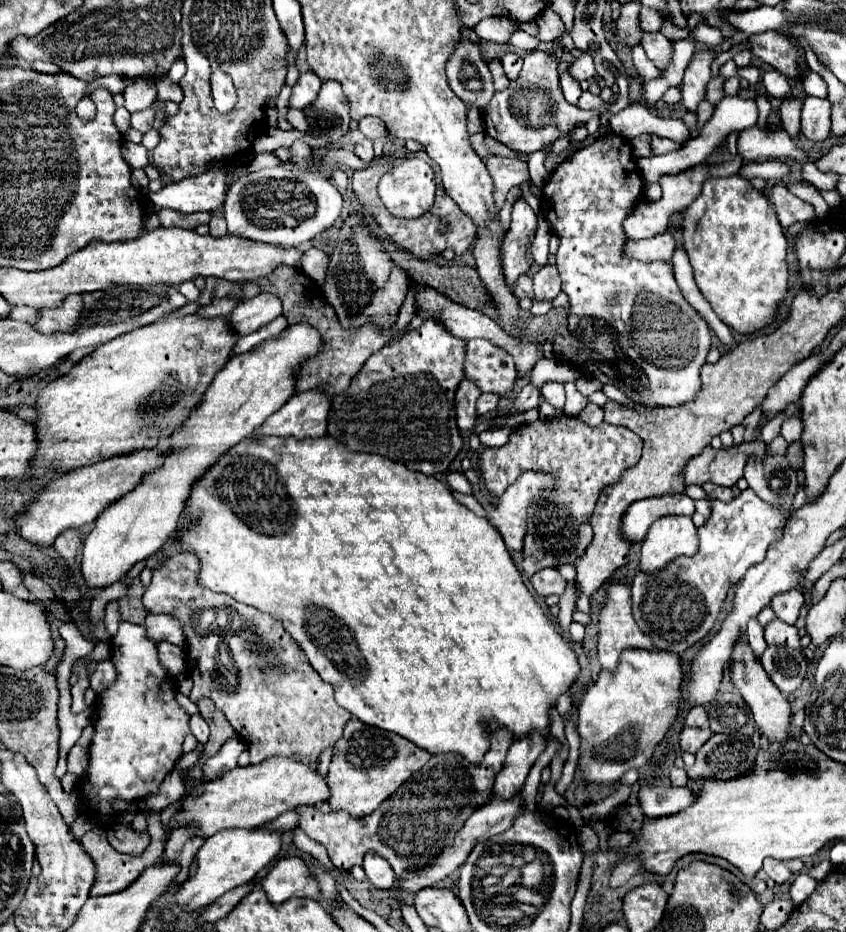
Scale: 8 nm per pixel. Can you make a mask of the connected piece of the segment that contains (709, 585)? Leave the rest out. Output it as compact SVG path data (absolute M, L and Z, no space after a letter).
M752 489L742 491L728 503L706 499L712 505L712 515L698 527L698 553L694 557L678 557L662 571L638 571L632 581L634 621L660 651L682 653L708 635L728 589L744 577L748 567L764 559L770 543L780 539L788 517L780 515L776 507L768 507Z

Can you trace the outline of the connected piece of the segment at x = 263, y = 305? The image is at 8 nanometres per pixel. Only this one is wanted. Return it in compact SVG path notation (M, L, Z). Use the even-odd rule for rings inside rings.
M260 293L236 305L236 309L228 315L228 321L234 331L238 331L240 335L248 335L264 327L278 315L282 315L282 301L272 293Z

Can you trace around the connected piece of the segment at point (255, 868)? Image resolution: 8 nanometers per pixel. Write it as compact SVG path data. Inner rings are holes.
M264 827L218 831L216 835L208 837L206 843L200 847L196 855L198 871L194 873L194 877L184 881L182 889L176 893L176 903L184 911L192 911L192 909L202 911L226 891L250 883L258 871L262 871L266 865L274 861L274 857L280 851L280 845L282 845L282 833Z

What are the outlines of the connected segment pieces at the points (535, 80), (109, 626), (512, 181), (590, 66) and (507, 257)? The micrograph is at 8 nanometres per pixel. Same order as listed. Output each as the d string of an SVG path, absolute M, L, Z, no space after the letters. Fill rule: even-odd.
M536 49L524 57L524 67L520 77L510 81L508 89L496 91L490 103L482 109L482 117L486 123L486 133L510 147L512 151L532 153L552 145L558 137L572 131L572 127L580 121L588 121L594 113L582 111L570 105L558 83L558 59L556 53L546 53Z
M116 601L108 603L106 605L106 617L104 617L104 625L106 625L106 631L108 631L108 637L114 637L116 631L118 631L118 621L120 621L120 615L116 613Z
M488 155L484 163L494 181L494 205L496 211L500 211L508 191L528 179L528 165L520 159L508 159L498 155Z
M584 55L580 59L576 59L572 65L570 65L570 73L572 77L576 77L578 81L584 81L584 79L592 79L596 75L596 69L594 69L594 61Z
M518 197L512 207L512 225L500 247L502 275L510 291L514 291L516 279L522 273L526 273L534 261L530 255L530 243L534 239L534 233L536 233L536 213L522 197Z

